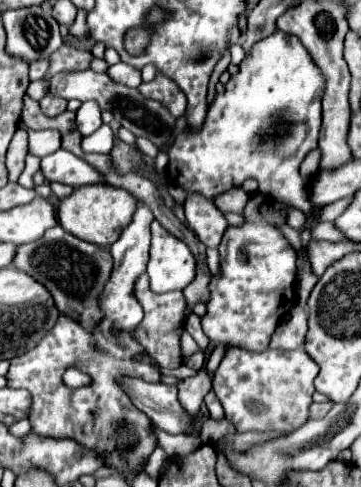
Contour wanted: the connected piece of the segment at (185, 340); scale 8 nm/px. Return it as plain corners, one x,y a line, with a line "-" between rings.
184,333
182,335
182,347
180,347
180,351
182,351
182,363
190,357
190,355
194,355
194,353
198,353
198,345
196,345
196,341
188,335
188,333

